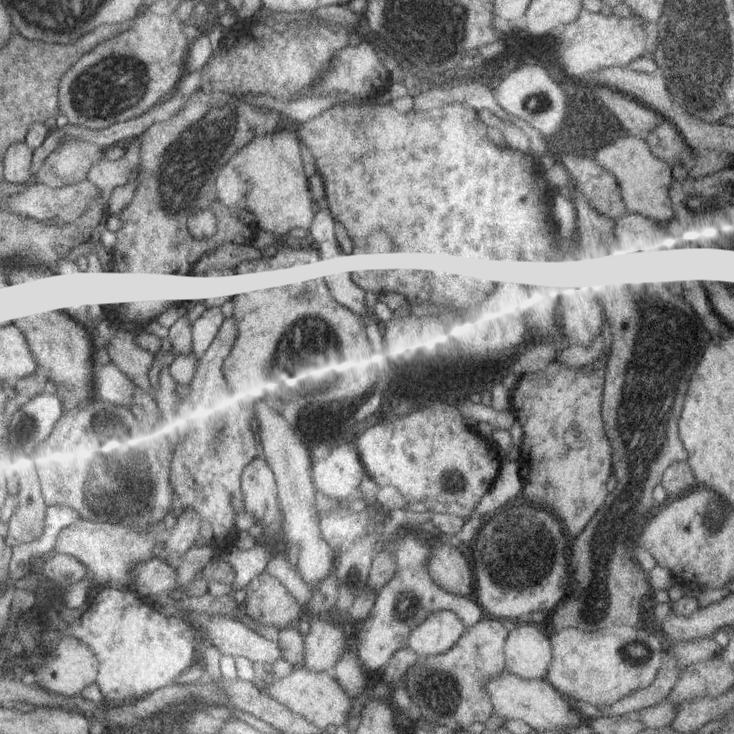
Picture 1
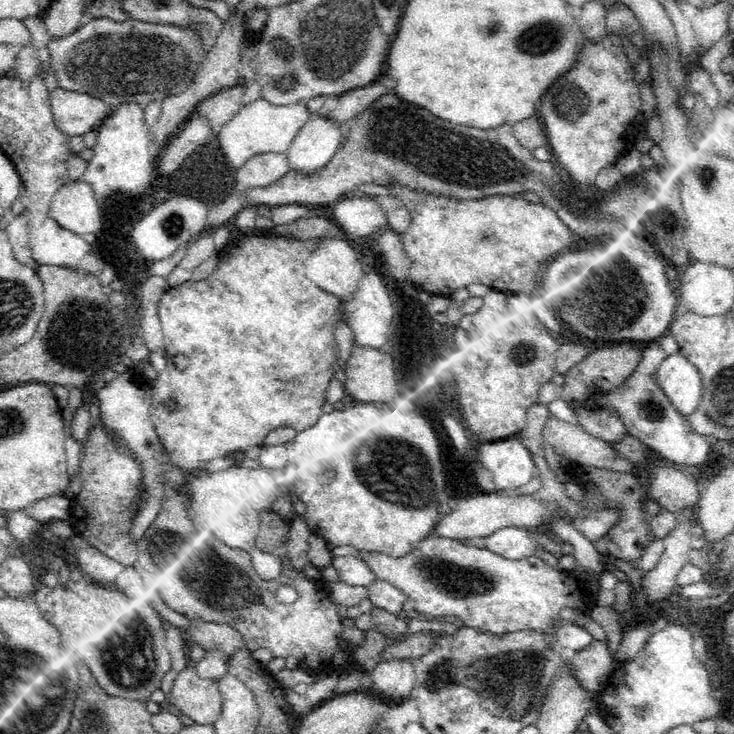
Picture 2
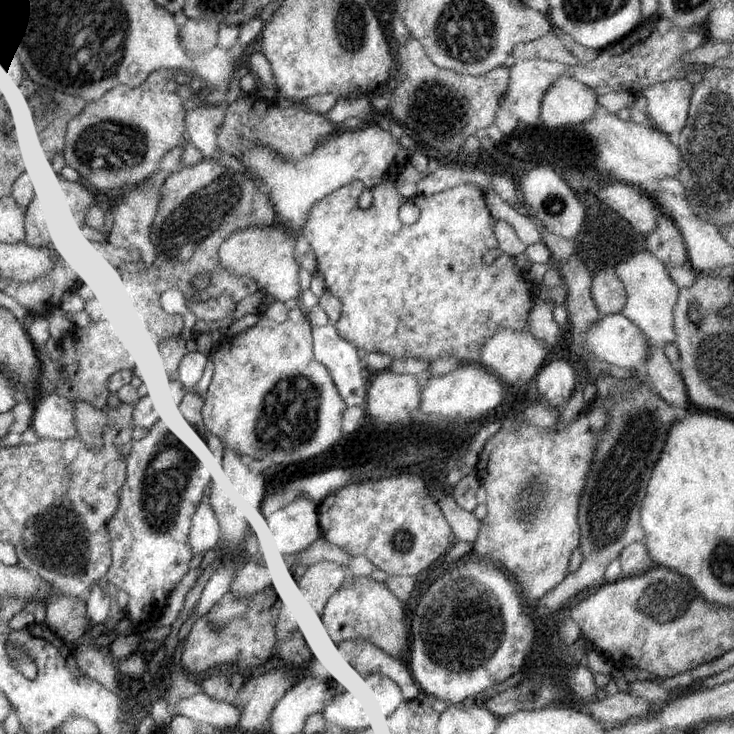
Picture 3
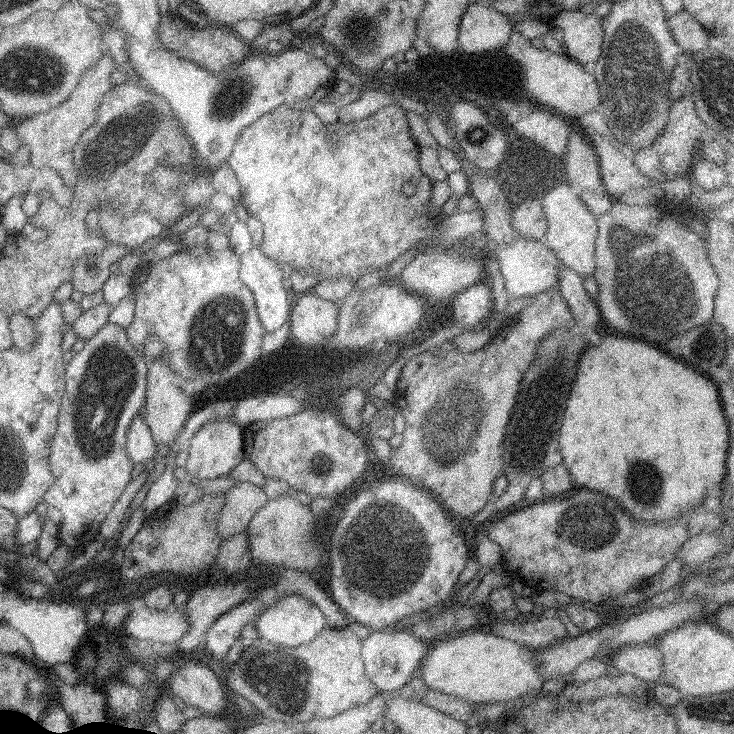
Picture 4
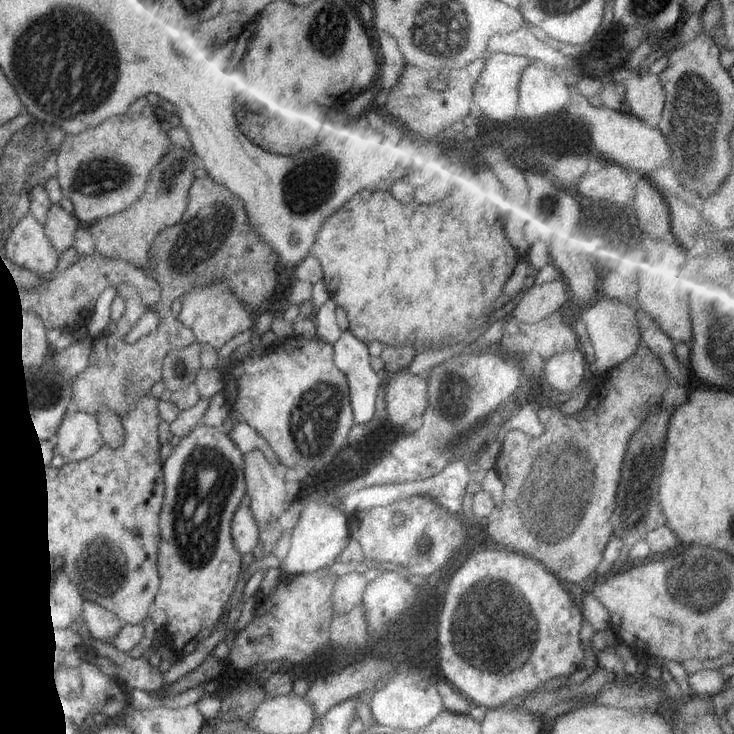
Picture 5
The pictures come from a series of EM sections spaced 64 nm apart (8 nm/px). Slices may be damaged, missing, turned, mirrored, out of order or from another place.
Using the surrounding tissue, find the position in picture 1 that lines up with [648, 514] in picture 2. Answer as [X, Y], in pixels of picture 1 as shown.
[300, 620]

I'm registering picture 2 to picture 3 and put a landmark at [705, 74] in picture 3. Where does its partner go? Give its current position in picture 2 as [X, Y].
[43, 78]

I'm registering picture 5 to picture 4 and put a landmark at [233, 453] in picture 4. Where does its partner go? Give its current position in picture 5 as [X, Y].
[337, 542]

